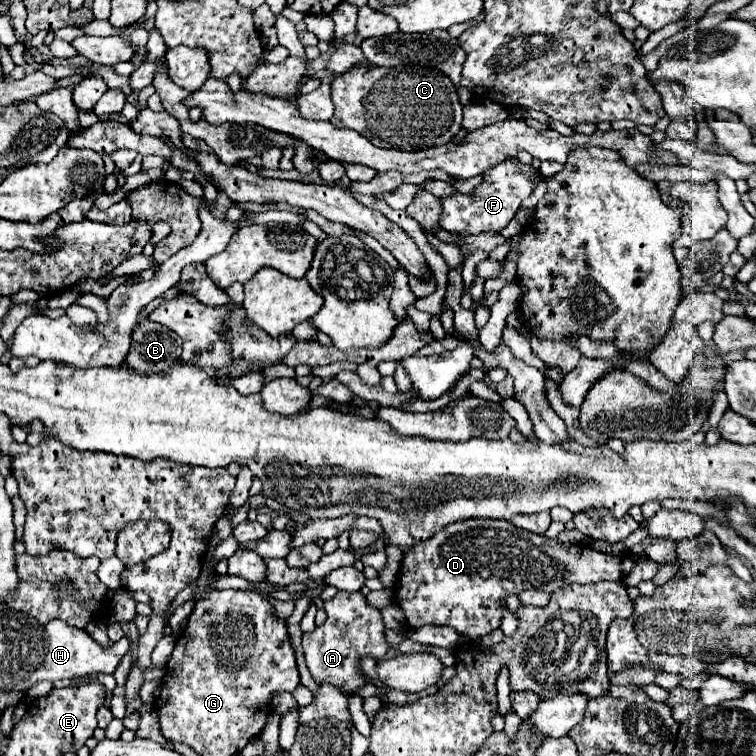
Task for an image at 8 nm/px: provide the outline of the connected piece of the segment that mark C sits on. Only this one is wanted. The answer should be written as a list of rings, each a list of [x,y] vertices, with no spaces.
[[[356,65],[332,81],[334,117],[330,123],[338,129],[354,129],[382,149],[422,151],[446,145],[462,125],[462,105],[456,89],[450,77],[438,69],[420,69],[418,65],[400,69]]]

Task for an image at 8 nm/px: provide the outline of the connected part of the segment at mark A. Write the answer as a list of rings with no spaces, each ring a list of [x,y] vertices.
[[[338,591],[330,601],[324,603],[328,619],[324,625],[316,627],[312,633],[304,633],[302,647],[306,655],[306,665],[316,683],[328,681],[338,689],[354,693],[358,687],[364,685],[358,669],[360,657],[374,657],[382,659],[388,653],[388,643],[384,637],[384,623],[378,609],[370,607],[362,591],[346,593]]]

